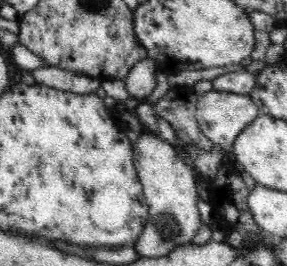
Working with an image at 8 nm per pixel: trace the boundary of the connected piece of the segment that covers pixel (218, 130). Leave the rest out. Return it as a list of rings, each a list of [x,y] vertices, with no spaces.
[[[211,90],[197,98],[195,115],[204,137],[208,137],[213,146],[220,147],[224,152],[224,163],[235,165],[234,140],[250,122],[256,120],[259,113],[260,110],[250,95]]]

